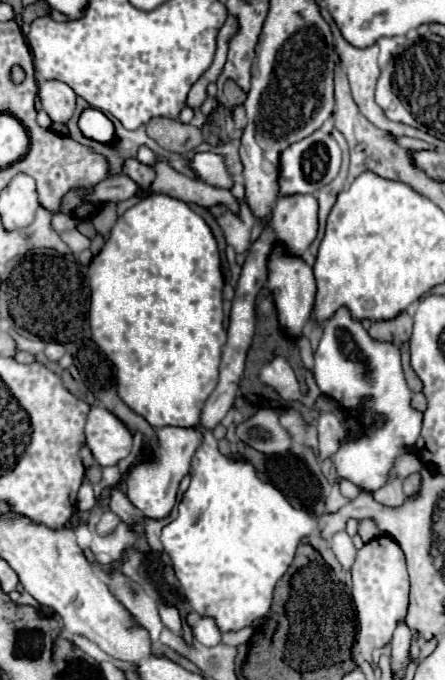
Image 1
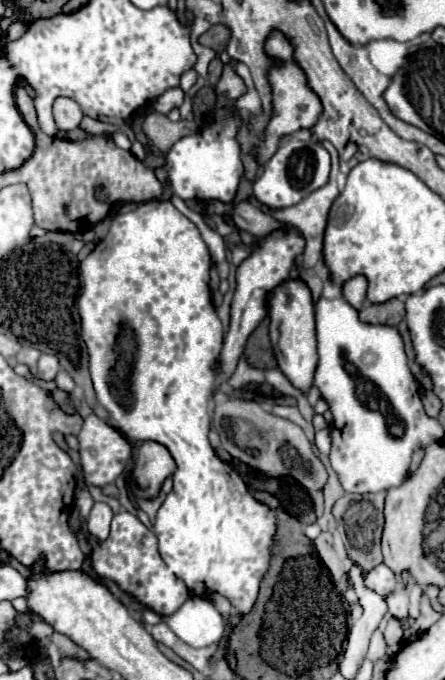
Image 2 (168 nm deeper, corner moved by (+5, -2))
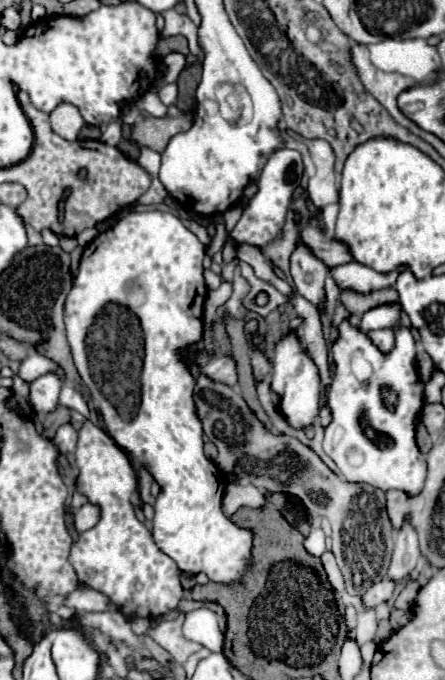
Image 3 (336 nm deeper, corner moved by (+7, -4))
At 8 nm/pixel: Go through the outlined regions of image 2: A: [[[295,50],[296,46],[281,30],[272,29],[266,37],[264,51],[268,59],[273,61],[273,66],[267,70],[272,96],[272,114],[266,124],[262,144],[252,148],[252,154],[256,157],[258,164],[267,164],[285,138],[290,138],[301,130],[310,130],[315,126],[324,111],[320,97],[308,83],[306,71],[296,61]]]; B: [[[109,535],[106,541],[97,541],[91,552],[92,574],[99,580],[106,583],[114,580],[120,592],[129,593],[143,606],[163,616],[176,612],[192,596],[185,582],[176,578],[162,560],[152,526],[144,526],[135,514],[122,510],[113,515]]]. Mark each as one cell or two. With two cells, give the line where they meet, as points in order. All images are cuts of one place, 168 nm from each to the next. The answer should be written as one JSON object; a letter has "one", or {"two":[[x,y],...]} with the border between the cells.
{"A":"one","B":"one"}

